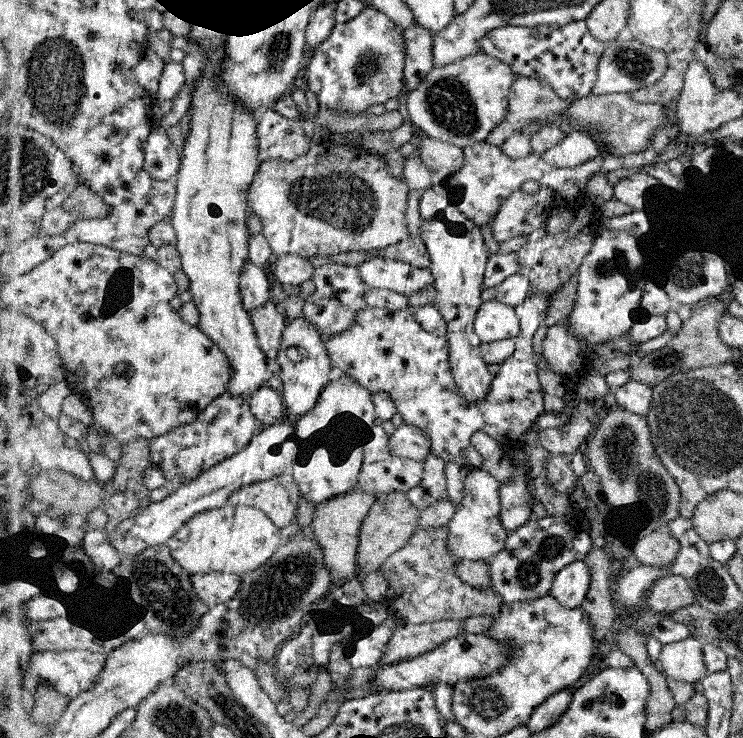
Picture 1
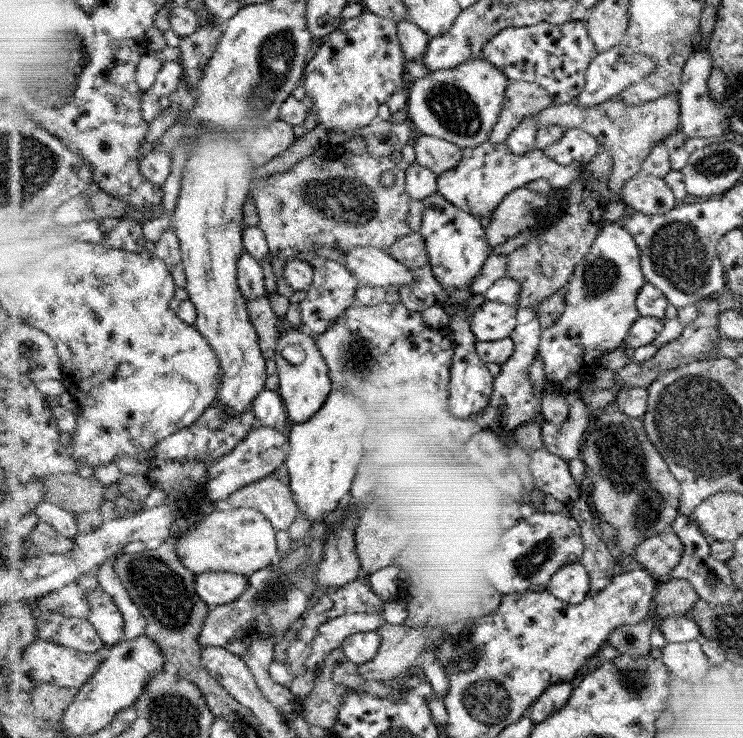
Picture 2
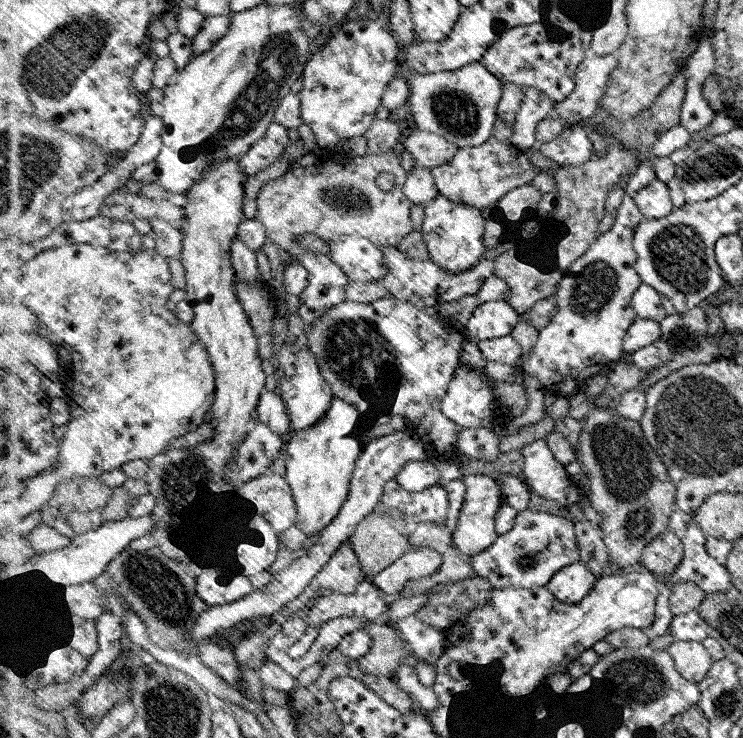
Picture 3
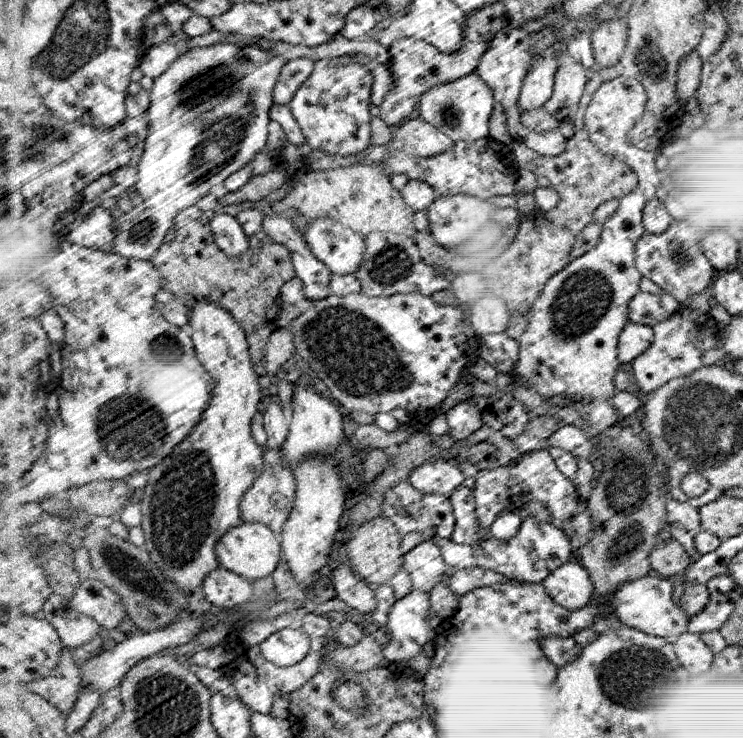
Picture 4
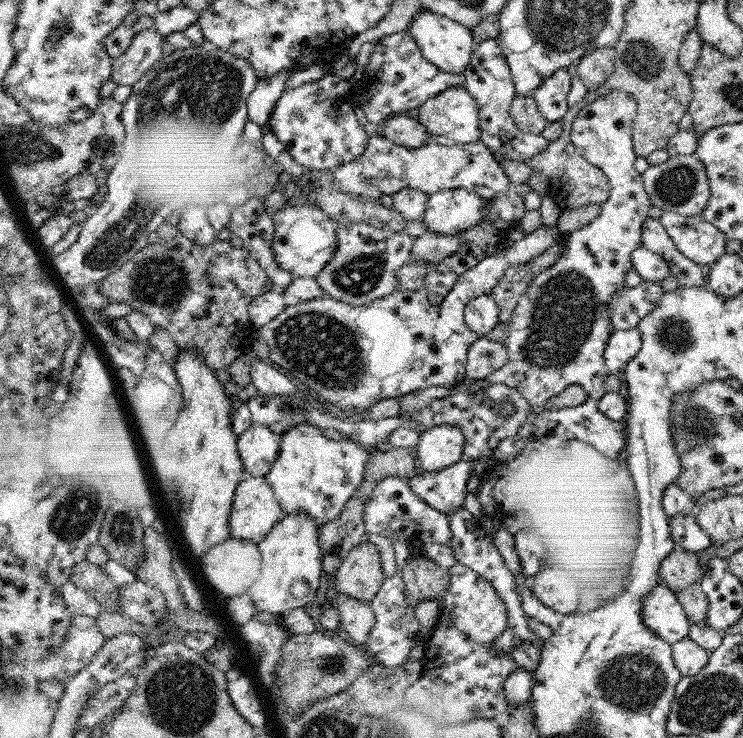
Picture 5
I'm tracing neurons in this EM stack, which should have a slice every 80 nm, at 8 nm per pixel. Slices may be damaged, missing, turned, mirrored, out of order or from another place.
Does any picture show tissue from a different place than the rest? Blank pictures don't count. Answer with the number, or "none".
none

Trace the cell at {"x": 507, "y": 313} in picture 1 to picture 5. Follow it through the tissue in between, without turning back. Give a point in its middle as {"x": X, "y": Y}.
{"x": 482, "y": 314}

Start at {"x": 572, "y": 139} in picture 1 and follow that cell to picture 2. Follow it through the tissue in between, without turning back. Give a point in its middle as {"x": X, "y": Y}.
{"x": 579, "y": 148}

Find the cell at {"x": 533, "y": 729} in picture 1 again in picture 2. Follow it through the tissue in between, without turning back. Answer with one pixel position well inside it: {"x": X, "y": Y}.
{"x": 552, "y": 701}

